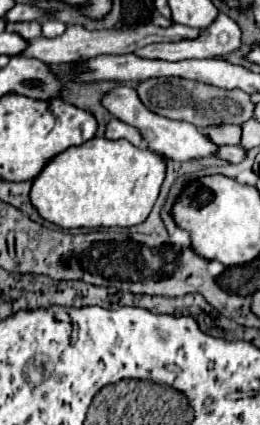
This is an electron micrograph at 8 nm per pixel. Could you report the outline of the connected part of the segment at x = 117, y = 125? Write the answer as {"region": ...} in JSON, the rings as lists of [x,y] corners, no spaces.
{"region":[[[111,119],[109,125],[107,125],[107,131],[105,131],[105,137],[107,139],[127,139],[129,143],[133,145],[139,145],[143,141],[141,133],[133,127],[133,125],[127,125],[125,121],[121,119]]]}

